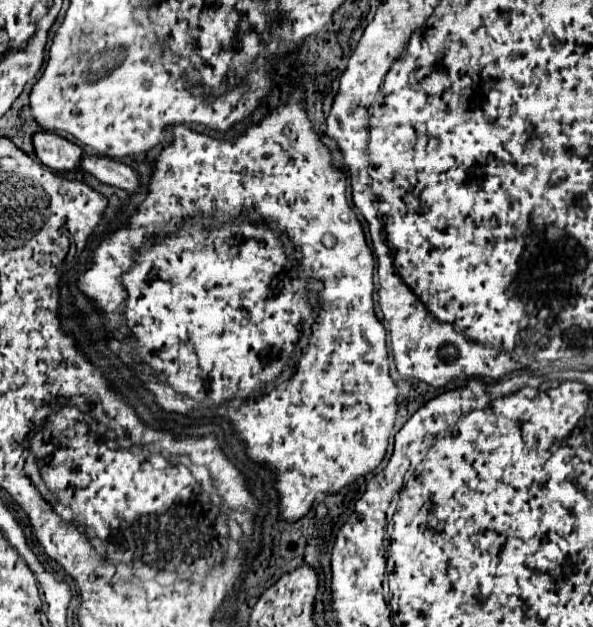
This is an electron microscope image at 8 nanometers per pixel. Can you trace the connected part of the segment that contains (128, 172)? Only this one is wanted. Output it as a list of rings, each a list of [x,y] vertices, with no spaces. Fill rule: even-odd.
[[[83,154],[81,168],[109,186],[117,186],[117,188],[123,188],[127,192],[137,192],[141,188],[139,174],[131,166],[117,162],[113,158]]]

